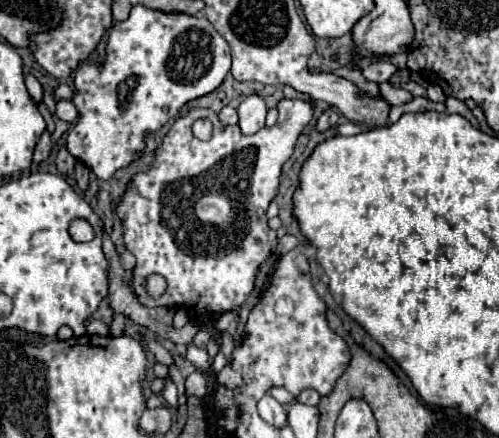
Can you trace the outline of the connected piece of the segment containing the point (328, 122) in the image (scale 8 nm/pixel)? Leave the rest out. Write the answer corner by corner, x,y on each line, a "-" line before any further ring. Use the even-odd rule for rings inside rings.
326,110
326,112
318,118
318,122
316,122
316,130
318,130
318,132
326,132
326,130
334,128
336,124
338,124
338,114
332,112
332,110

